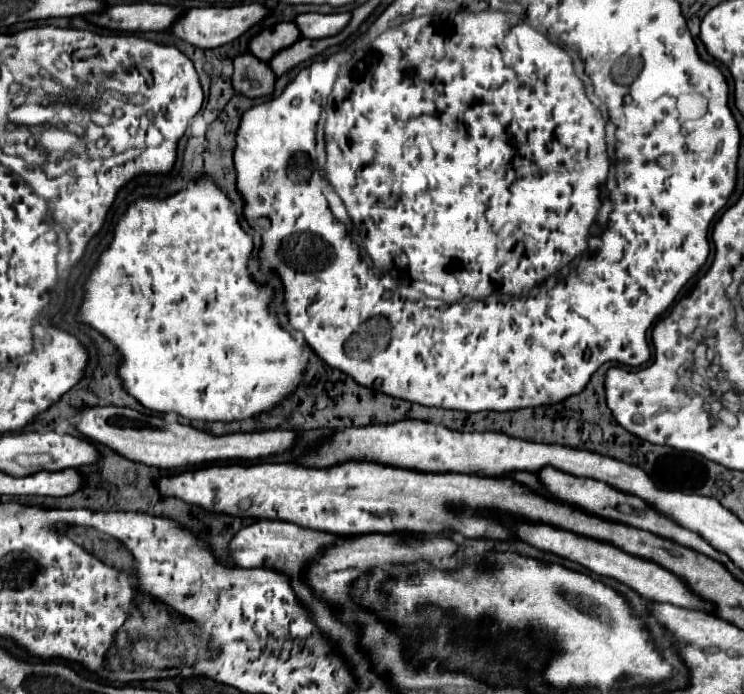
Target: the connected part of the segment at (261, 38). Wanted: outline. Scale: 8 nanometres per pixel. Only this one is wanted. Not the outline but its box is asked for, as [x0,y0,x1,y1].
[248,23,300,61]

